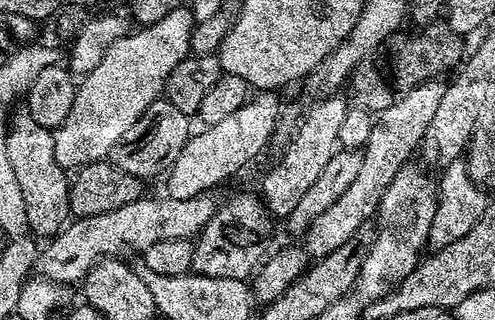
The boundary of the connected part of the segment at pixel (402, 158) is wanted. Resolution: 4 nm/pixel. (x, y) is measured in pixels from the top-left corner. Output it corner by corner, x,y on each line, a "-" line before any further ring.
440,80
418,84
418,88
410,88
406,96
385,106
375,115
370,138
362,147
364,159
358,177
350,183
346,192
342,192
342,196
338,196
338,200
334,200
334,204
330,204
330,208
326,208
326,212
322,212
322,216
309,224
302,235
305,251
300,246
288,246
285,250
278,251
272,259
269,257
255,271
250,289
257,303
267,304
282,296
282,292
286,292
286,288
290,288
290,284
294,284
308,269
310,259
324,258
334,252
334,248
342,248
342,244
357,237
355,234
363,228
364,222
371,223
375,219
382,196
386,196
386,188
390,188
390,180
394,180
400,169
413,159
412,153
421,149
426,128
430,128
430,120
434,120
434,111
442,100
444,87
445,83

